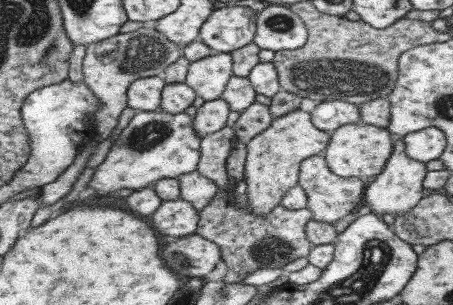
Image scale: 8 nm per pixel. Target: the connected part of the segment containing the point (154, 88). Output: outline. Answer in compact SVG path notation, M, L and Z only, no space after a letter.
M159 75L132 81L126 90L126 107L154 112L159 106L160 94L164 84L164 80Z

